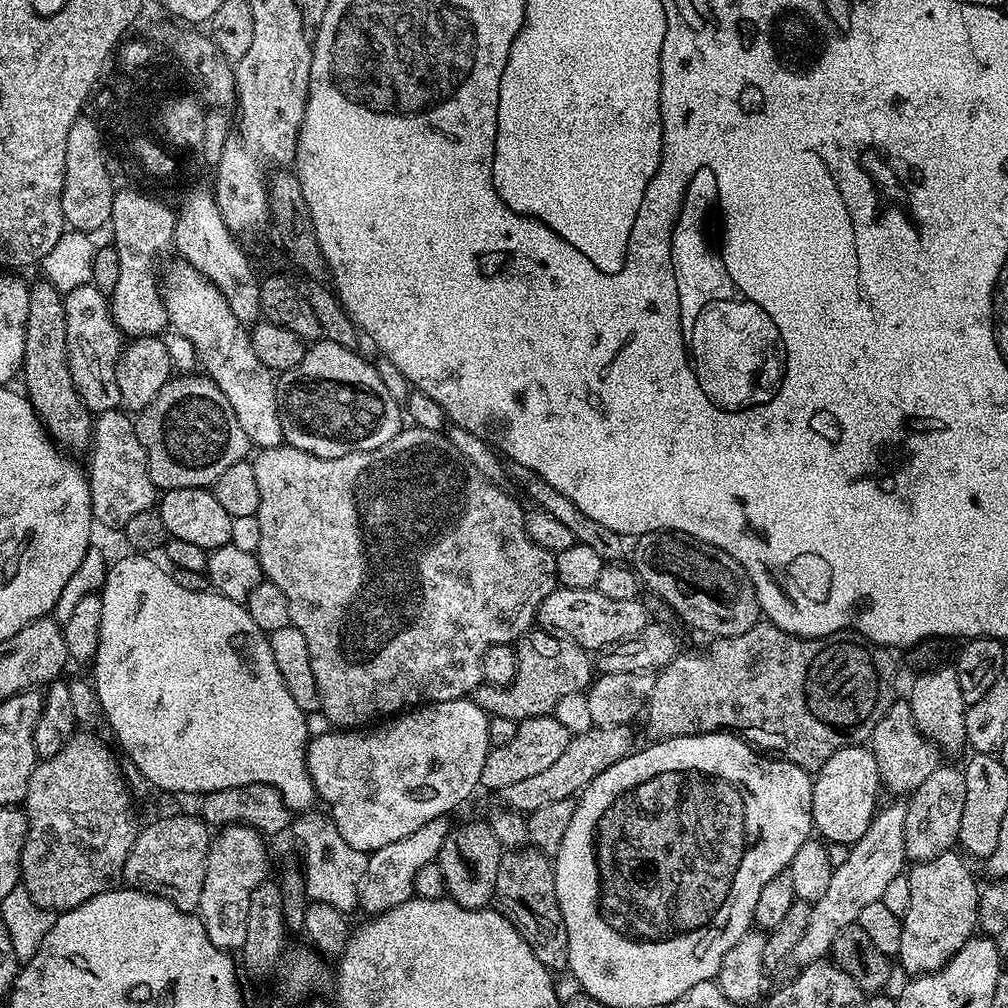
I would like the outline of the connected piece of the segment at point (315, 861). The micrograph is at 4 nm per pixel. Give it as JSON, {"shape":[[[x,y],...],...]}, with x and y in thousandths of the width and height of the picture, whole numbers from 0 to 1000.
{"shape":[[[297,809],[288,819],[288,825],[302,837],[300,860],[303,886],[309,894],[327,897],[336,905],[345,907],[349,901],[356,898],[357,877],[362,869],[365,849],[343,835],[328,811],[310,809]]]}

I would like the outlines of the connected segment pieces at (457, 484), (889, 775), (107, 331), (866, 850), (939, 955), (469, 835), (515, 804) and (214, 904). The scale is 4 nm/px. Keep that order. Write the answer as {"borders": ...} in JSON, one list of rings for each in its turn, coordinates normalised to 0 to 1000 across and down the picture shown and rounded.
{"borders":[[[[401,423],[398,424],[397,429],[391,435],[387,435],[387,438],[383,438],[383,442],[375,442],[375,446],[370,448],[339,450],[339,454],[315,454],[312,450],[304,450],[304,446],[289,444],[287,440],[283,439],[271,444],[257,445],[253,450],[255,451],[254,456],[249,457],[249,462],[252,466],[252,474],[256,478],[256,506],[253,512],[256,514],[256,526],[260,526],[260,534],[256,545],[259,565],[265,575],[272,577],[272,581],[276,581],[276,585],[280,585],[280,589],[284,589],[284,597],[288,597],[289,618],[296,625],[300,625],[300,629],[304,633],[304,645],[308,645],[308,661],[312,661],[312,677],[315,677],[317,705],[321,706],[330,723],[357,724],[378,712],[384,711],[386,708],[397,708],[410,700],[454,694],[471,688],[480,673],[476,662],[478,661],[478,653],[486,645],[486,641],[491,639],[511,640],[512,636],[529,622],[534,605],[538,601],[538,593],[542,593],[542,589],[546,589],[554,582],[552,549],[534,542],[528,537],[526,530],[522,530],[521,505],[516,504],[515,498],[506,489],[499,488],[501,485],[497,481],[487,480],[481,472],[474,470],[474,466],[470,466],[470,462],[466,458],[462,458],[462,454],[458,454],[458,450],[454,450],[454,446],[446,439],[440,429],[432,429],[431,427],[423,427],[412,423]]],[[[890,693],[875,708],[871,720],[867,720],[863,741],[867,748],[867,756],[871,756],[873,777],[885,786],[904,788],[915,776],[918,776],[924,766],[935,758],[935,747],[927,735],[911,724],[911,716],[903,704],[900,693]]],[[[89,282],[63,291],[65,308],[65,347],[69,371],[81,399],[92,411],[120,404],[115,358],[121,348],[121,330],[111,318],[109,298]]],[[[897,796],[881,798],[878,802],[876,799],[865,811],[865,818],[859,823],[859,827],[855,827],[853,834],[840,842],[837,858],[826,860],[822,881],[815,886],[815,891],[805,894],[804,916],[800,918],[800,927],[796,927],[796,935],[792,935],[792,938],[788,938],[784,949],[785,955],[797,958],[806,956],[810,952],[818,951],[824,945],[827,931],[831,931],[831,927],[835,927],[835,923],[839,923],[839,919],[850,916],[857,900],[863,899],[863,895],[871,895],[875,891],[875,886],[879,884],[881,876],[898,864],[896,823],[899,822],[899,806],[900,800]]],[[[943,843],[922,854],[906,856],[900,862],[903,899],[899,899],[895,910],[891,956],[901,963],[902,969],[931,963],[969,924],[973,878],[968,877],[955,852],[951,844]]],[[[487,816],[449,820],[438,839],[435,856],[443,888],[463,901],[482,901],[489,896],[498,842]]],[[[624,719],[609,720],[608,722],[592,722],[588,720],[583,726],[574,726],[563,735],[562,744],[542,764],[522,772],[519,776],[510,776],[498,783],[500,790],[499,801],[509,806],[523,808],[530,804],[538,804],[538,800],[546,800],[546,796],[554,796],[570,791],[583,781],[583,777],[597,764],[609,760],[617,752],[629,745],[627,725]]],[[[226,817],[209,830],[196,908],[214,940],[241,941],[244,915],[248,911],[248,891],[254,880],[267,872],[266,841],[262,836],[263,830],[243,817]]]]}

